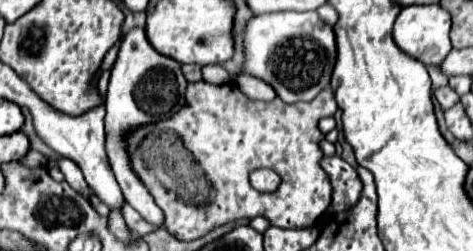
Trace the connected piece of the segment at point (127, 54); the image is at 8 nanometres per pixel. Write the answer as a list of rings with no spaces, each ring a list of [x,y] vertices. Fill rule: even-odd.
[[[140,26],[132,28],[130,32],[126,32],[122,36],[118,58],[112,68],[108,94],[106,94],[106,152],[110,158],[112,172],[120,184],[128,204],[134,210],[138,210],[146,222],[150,222],[158,228],[164,226],[162,210],[156,206],[150,192],[144,188],[144,184],[132,172],[122,140],[124,140],[124,134],[136,126],[158,122],[162,118],[162,114],[172,116],[184,104],[184,88],[186,88],[186,78],[180,70],[180,62],[156,52],[150,46],[150,42]]]

